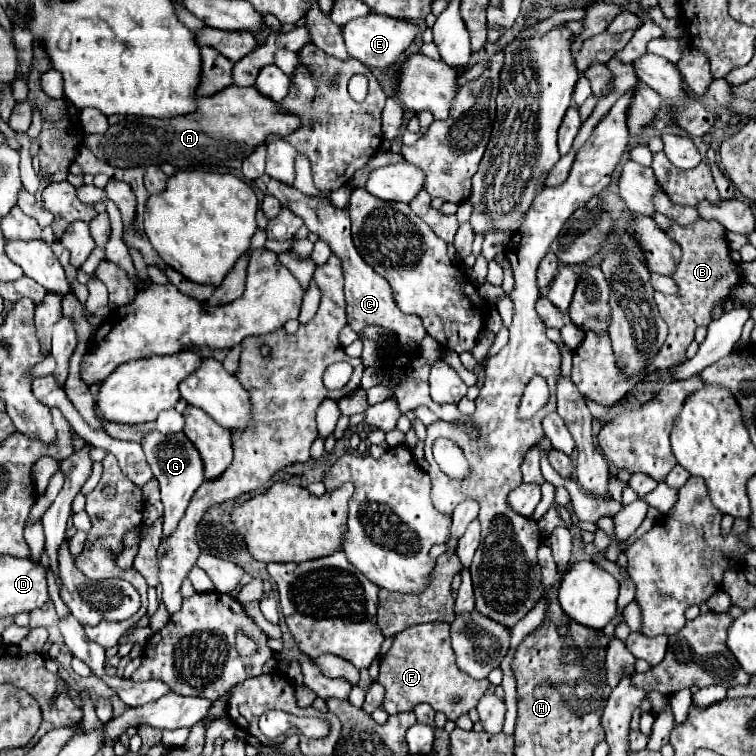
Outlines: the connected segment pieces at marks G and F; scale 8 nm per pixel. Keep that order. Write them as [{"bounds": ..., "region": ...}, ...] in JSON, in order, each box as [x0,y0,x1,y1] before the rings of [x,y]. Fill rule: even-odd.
[{"bounds":[142,431,204,539],"region":[[[150,431],[142,439],[142,447],[154,471],[154,477],[160,481],[162,503],[164,503],[164,535],[162,537],[168,539],[170,533],[176,529],[178,521],[184,517],[194,491],[200,487],[200,483],[204,483],[202,461],[200,461],[200,455],[196,453],[196,447],[188,441],[184,433],[164,435],[160,431]]]},{"bounds":[378,621,490,721],"region":[[[444,621],[410,625],[398,633],[388,653],[380,659],[378,683],[386,687],[382,707],[390,715],[412,711],[418,703],[428,703],[434,711],[442,711],[450,721],[456,721],[460,715],[476,707],[482,695],[490,689],[488,679],[476,681],[458,669],[450,645],[450,625]],[[452,697],[460,697],[460,701],[452,703]]]}]

